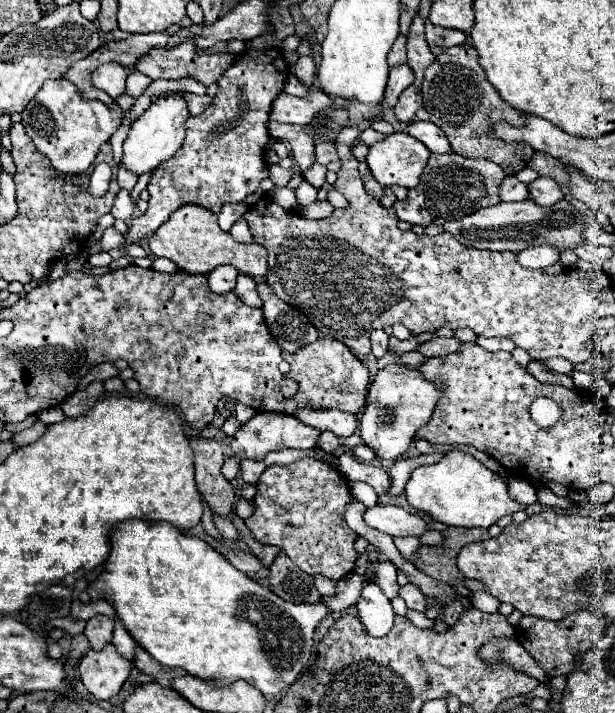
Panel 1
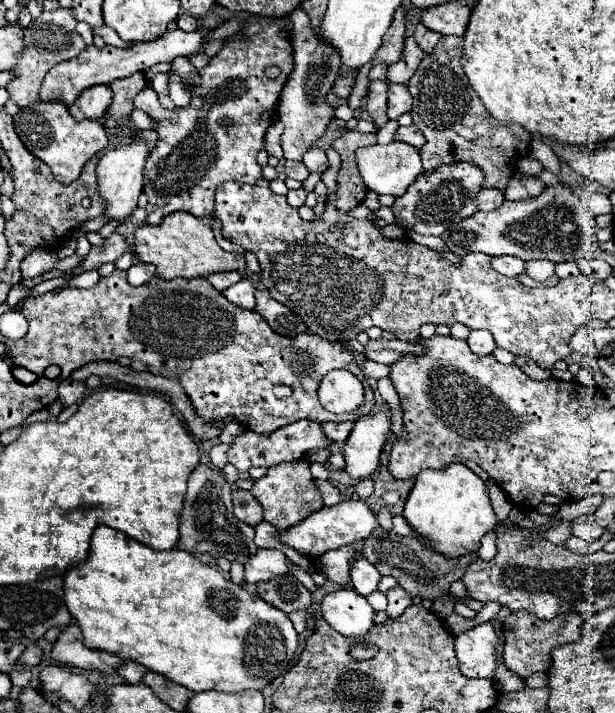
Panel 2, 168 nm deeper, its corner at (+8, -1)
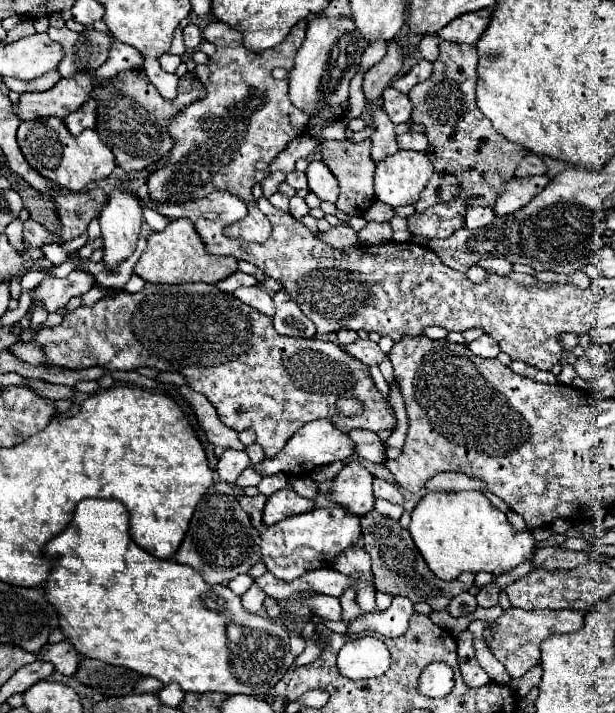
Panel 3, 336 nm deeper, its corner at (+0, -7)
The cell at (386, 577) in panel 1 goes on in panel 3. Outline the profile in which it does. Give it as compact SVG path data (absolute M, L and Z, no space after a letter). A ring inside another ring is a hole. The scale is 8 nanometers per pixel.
M349 547L349 551L343 551L337 561L331 563L331 567L343 575L351 575L355 579L371 579L371 559L369 553L363 547Z

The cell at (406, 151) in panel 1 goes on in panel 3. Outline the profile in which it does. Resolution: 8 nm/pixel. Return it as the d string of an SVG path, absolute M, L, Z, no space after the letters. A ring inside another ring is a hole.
M397 151L375 167L375 197L391 207L417 203L433 175L433 163L419 151Z

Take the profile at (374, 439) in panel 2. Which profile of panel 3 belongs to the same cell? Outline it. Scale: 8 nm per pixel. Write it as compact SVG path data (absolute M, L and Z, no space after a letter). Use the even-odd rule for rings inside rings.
M349 461L333 479L333 487L329 489L331 501L351 513L365 515L375 505L371 483L373 475L361 463Z

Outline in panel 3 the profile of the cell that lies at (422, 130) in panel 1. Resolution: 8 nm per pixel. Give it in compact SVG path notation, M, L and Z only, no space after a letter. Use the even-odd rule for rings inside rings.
M407 131L403 135L397 135L399 149L411 149L411 151L425 151L427 149L427 137L417 131Z

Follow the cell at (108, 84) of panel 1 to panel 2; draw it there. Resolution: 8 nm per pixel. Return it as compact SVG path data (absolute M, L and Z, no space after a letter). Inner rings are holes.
M93 85L77 97L77 101L69 107L69 113L75 119L101 119L105 109L109 109L109 101L113 101L109 85Z

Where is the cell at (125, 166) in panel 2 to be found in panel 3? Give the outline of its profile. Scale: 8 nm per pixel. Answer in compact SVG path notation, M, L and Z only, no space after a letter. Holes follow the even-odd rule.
M115 189L101 213L103 263L109 271L115 273L117 267L133 255L141 221L143 211L137 203L137 195Z

